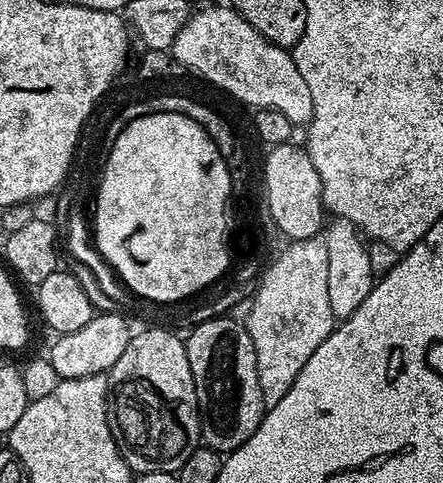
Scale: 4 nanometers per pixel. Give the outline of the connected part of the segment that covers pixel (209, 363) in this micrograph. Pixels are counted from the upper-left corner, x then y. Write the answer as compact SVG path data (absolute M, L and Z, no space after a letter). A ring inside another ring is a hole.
M223 315L221 317L213 317L207 321L199 321L193 326L190 337L185 338L186 350L188 351L188 367L192 367L192 379L196 383L196 399L198 400L198 415L202 419L202 435L201 444L207 449L215 449L219 455L229 455L234 450L239 449L241 445L251 437L256 431L256 427L260 427L264 406L262 404L262 392L260 391L260 375L256 371L256 347L252 347L252 339L248 335L245 324L241 320L233 321L233 316Z

